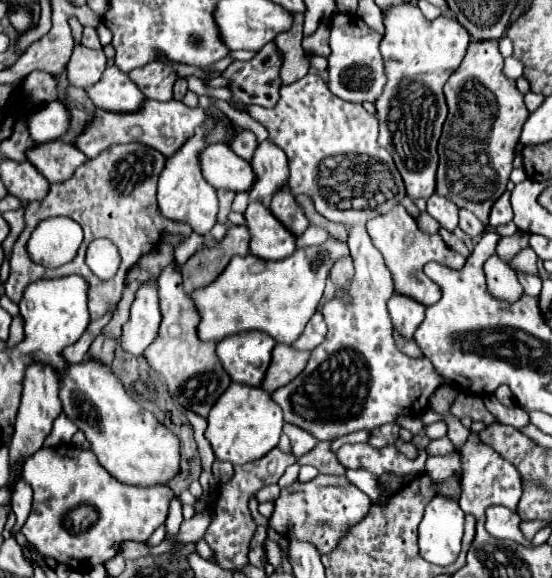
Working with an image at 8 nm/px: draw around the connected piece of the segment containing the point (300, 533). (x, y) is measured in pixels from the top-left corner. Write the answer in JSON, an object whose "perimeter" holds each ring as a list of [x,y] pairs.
{"perimeter":[[[318,474],[310,482],[294,482],[292,486],[282,488],[270,518],[270,528],[274,528],[278,534],[288,536],[290,540],[310,542],[320,554],[328,554],[336,548],[342,532],[366,516],[370,504],[370,498],[354,484],[350,484],[348,478]]]}

